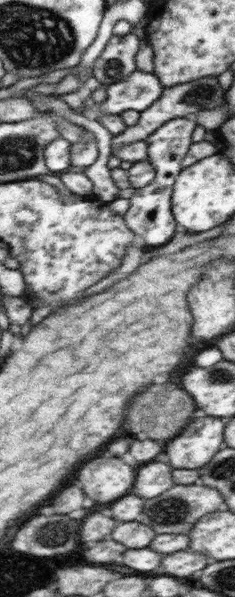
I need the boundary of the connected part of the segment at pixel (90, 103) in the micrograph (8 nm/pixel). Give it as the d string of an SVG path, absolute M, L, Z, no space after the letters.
M136 70L126 79L105 87L107 96L102 103L90 99L74 110L92 120L98 120L102 114L119 115L121 111L127 109L141 112L161 96L163 88L153 73Z

